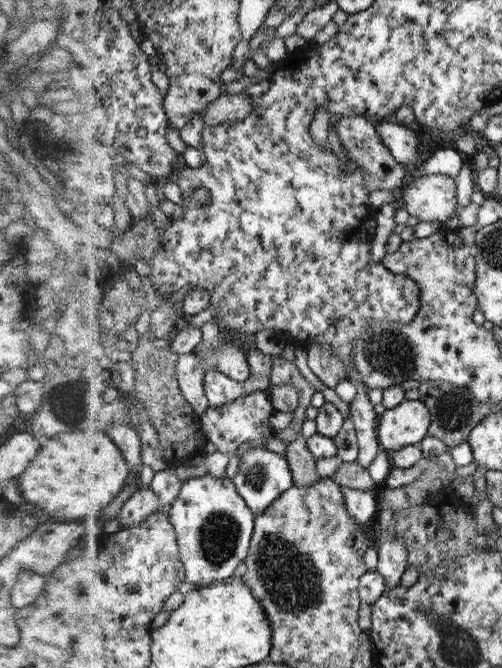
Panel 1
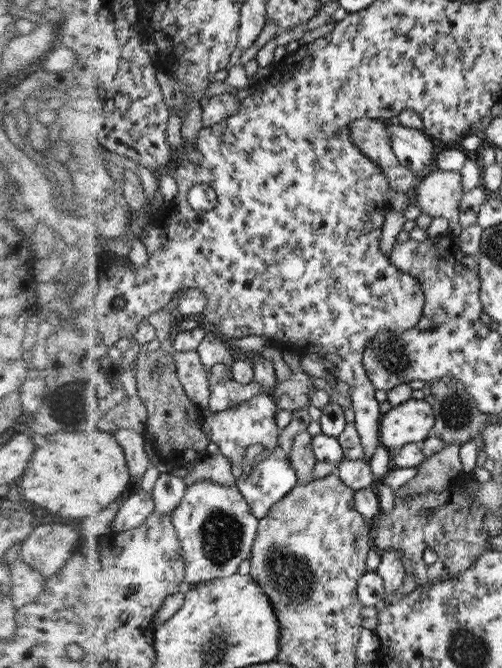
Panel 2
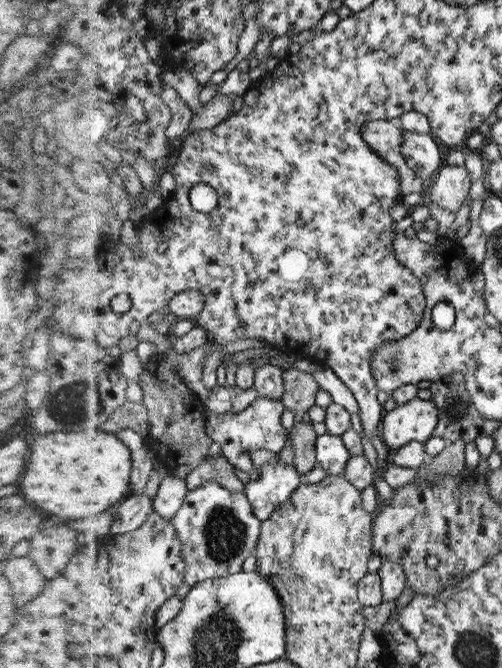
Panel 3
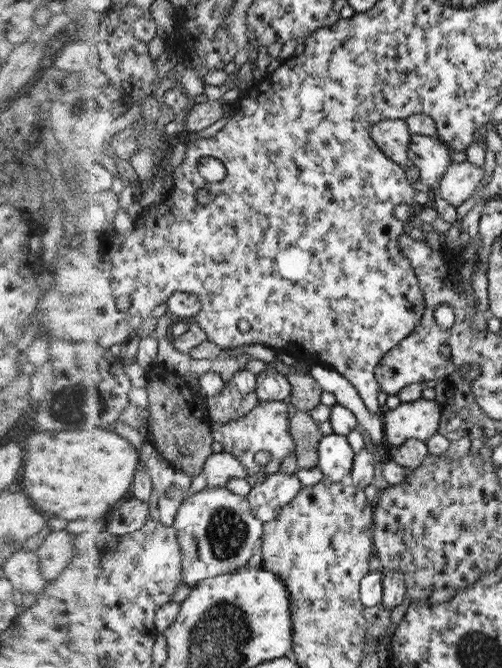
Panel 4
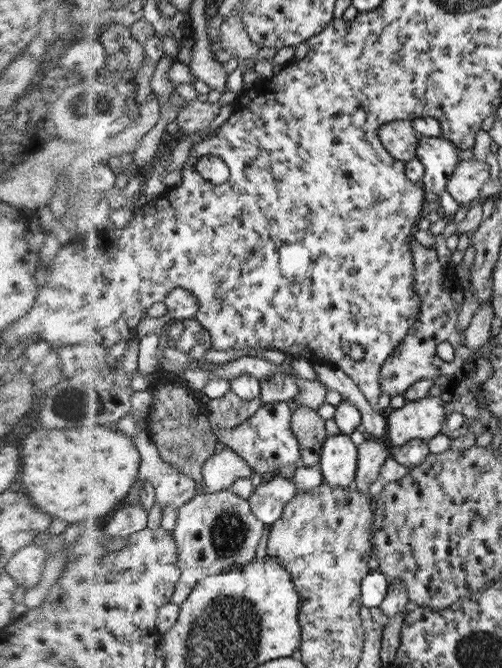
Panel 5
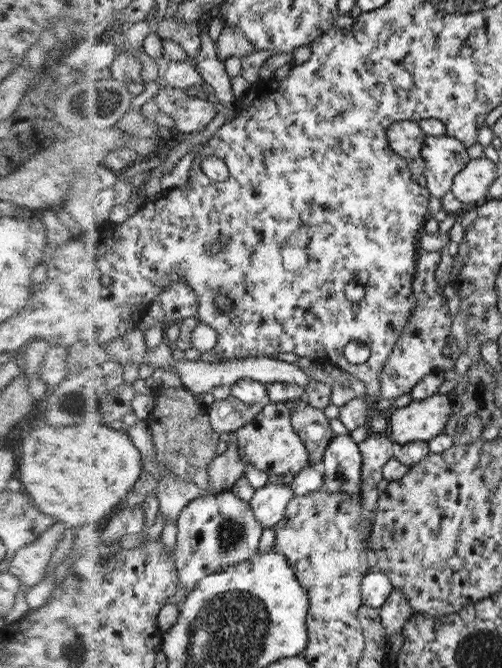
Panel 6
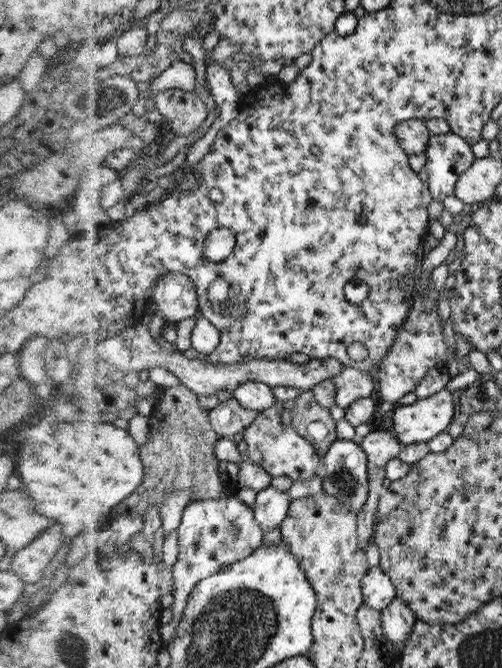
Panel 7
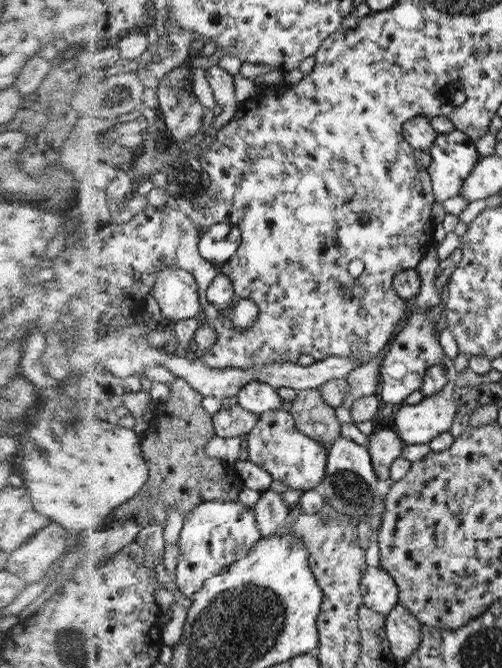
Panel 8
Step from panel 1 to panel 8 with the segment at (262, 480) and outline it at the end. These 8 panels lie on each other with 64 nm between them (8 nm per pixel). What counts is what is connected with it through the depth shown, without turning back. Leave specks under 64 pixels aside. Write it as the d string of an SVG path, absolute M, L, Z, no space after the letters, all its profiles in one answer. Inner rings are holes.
M274 490L262 494L254 511L257 513L257 520L264 536L271 537L284 526L292 512L289 505L284 494L278 494Z

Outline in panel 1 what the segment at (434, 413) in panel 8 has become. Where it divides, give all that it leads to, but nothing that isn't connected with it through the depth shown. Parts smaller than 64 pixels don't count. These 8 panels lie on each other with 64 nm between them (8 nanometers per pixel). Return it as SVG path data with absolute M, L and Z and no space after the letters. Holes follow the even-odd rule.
M404 399L379 417L378 443L391 453L410 444L420 444L428 434L430 411L424 402Z

